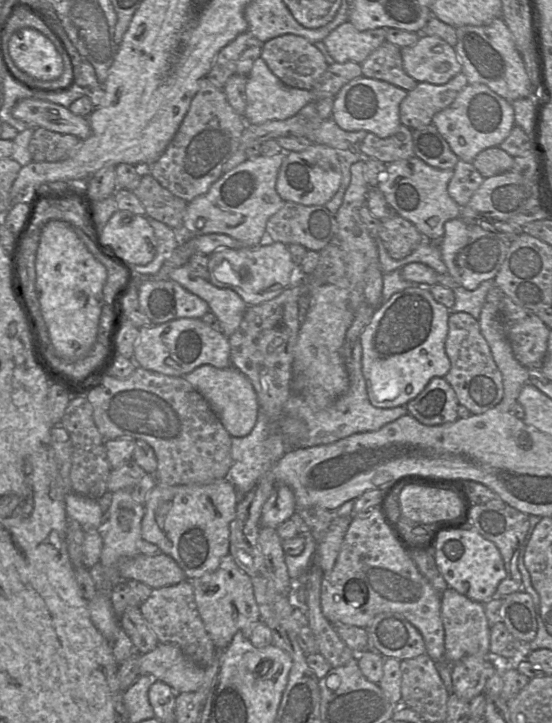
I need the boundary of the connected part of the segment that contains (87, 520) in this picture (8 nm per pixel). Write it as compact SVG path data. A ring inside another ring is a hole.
M73 491L65 498L66 515L76 520L84 529L98 529L103 522L103 511L96 499L79 495Z

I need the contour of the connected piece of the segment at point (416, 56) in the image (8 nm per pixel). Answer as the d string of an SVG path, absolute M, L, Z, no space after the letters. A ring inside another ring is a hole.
M421 36L416 43L401 48L404 71L414 80L446 84L462 71L454 47L437 36Z

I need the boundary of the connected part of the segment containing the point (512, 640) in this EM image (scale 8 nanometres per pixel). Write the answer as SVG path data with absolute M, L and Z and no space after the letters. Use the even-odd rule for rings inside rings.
M503 622L490 627L490 654L497 659L497 671L505 667L514 667L527 659L530 644L516 639L506 628Z

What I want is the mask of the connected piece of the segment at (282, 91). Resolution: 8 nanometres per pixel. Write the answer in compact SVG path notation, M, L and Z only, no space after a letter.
M261 57L254 61L246 83L246 109L243 118L247 124L259 125L267 121L289 119L311 102L311 91L285 85Z

